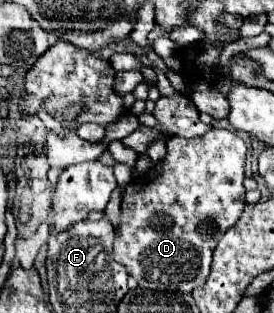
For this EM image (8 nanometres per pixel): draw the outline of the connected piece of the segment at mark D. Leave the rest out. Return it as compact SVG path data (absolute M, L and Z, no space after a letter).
M210 129L206 135L194 139L170 137L166 159L158 161L156 167L152 165L142 177L126 185L122 195L120 231L114 239L114 259L128 269L142 289L190 293L194 287L204 285L218 241L224 237L226 229L238 221L246 205L246 189L242 185L244 161L246 145L228 129Z

